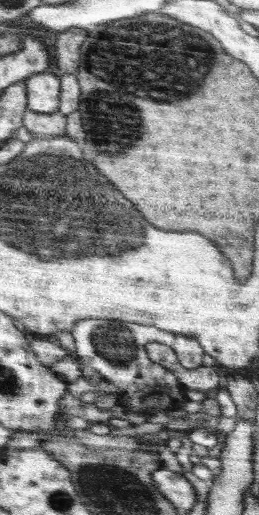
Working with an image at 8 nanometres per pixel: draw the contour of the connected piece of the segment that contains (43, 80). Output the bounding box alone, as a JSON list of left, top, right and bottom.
[25,71,59,113]

